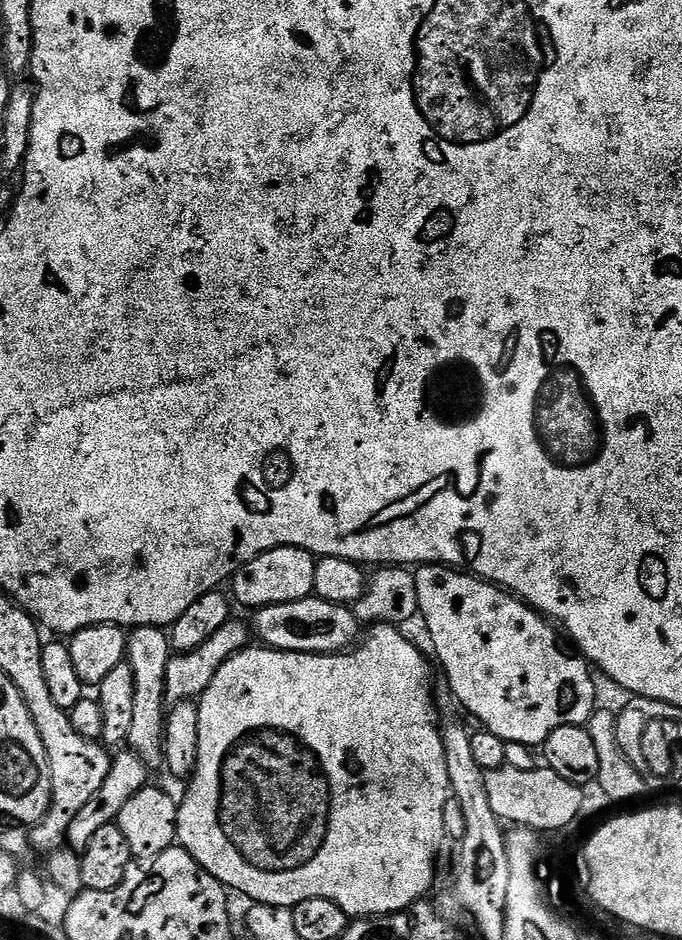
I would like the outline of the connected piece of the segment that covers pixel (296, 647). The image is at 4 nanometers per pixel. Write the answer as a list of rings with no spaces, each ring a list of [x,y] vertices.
[[[310,595],[298,602],[271,604],[255,613],[254,632],[265,645],[278,652],[318,652],[339,654],[351,649],[361,639],[362,624],[351,607],[317,600]]]

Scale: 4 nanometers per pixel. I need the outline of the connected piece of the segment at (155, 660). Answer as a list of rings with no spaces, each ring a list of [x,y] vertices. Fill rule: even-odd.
[[[142,626],[128,632],[126,662],[134,670],[134,719],[130,725],[127,747],[141,756],[149,769],[159,769],[164,762],[164,722],[166,719],[166,666],[173,655],[169,633],[162,628]]]

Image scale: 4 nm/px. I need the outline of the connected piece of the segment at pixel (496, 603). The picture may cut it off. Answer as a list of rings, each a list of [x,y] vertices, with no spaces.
[[[425,564],[417,567],[414,573],[419,619],[424,619],[432,648],[448,675],[445,676],[446,682],[467,715],[480,718],[487,731],[505,742],[527,746],[543,745],[554,730],[567,724],[587,725],[598,708],[593,669],[583,656],[560,641],[561,633],[541,613],[525,604],[519,596],[513,596],[471,572],[450,568],[446,564]]]

